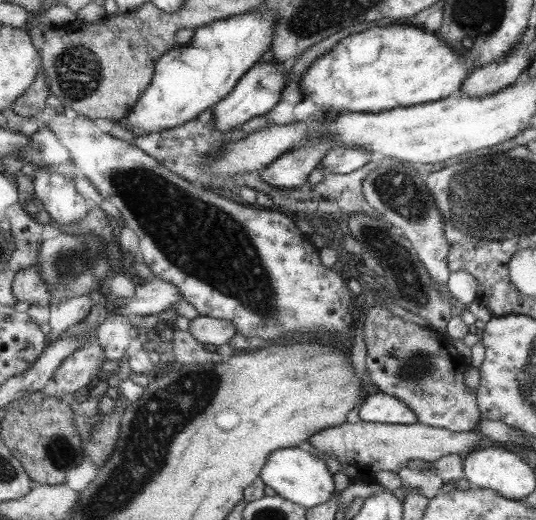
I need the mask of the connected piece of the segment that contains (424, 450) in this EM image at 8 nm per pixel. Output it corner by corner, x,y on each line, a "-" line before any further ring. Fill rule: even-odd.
362,420
356,423
346,422
333,428
324,428
321,432
311,436
307,443
322,452
331,452
342,465
346,465
342,471
348,473
350,483
372,482
378,471
398,473
398,470
406,467
410,460
433,462
444,456
465,456
491,444
477,431
453,432
418,421
410,425
398,425
377,424

